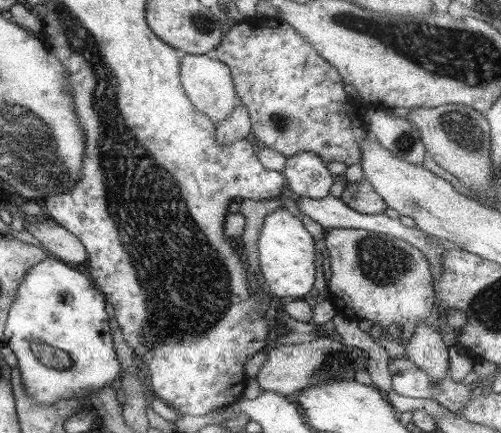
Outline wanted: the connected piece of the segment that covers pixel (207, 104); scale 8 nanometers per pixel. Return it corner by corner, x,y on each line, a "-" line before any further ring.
205,55
180,56
179,80
185,96
203,116
217,125
218,122
225,120
239,103
229,70
221,61
209,59

